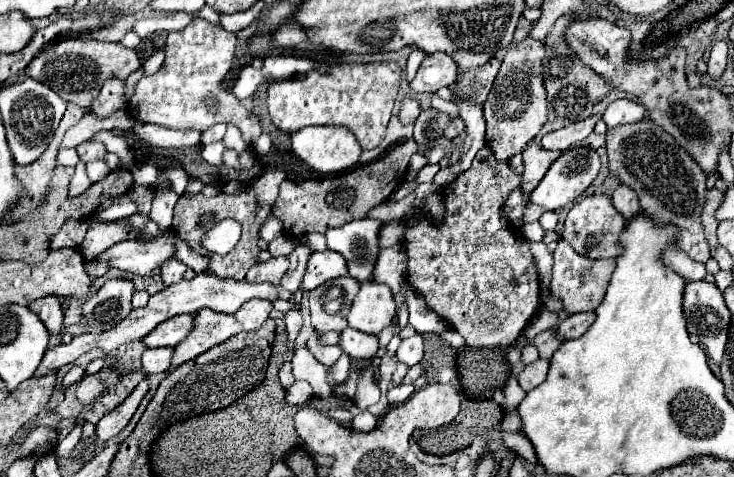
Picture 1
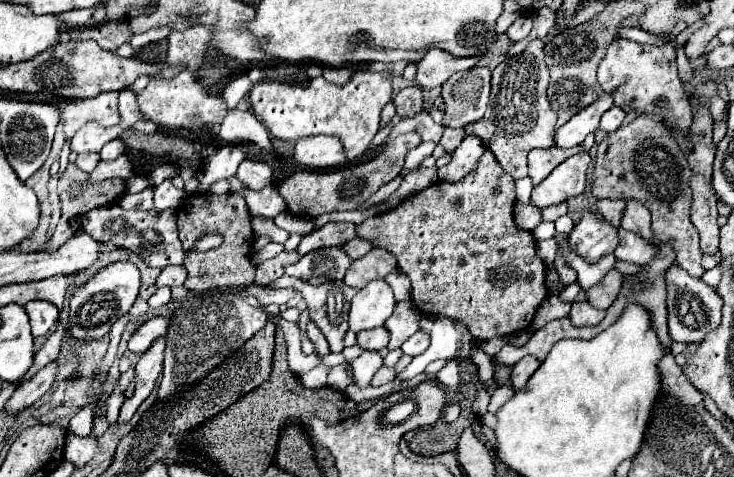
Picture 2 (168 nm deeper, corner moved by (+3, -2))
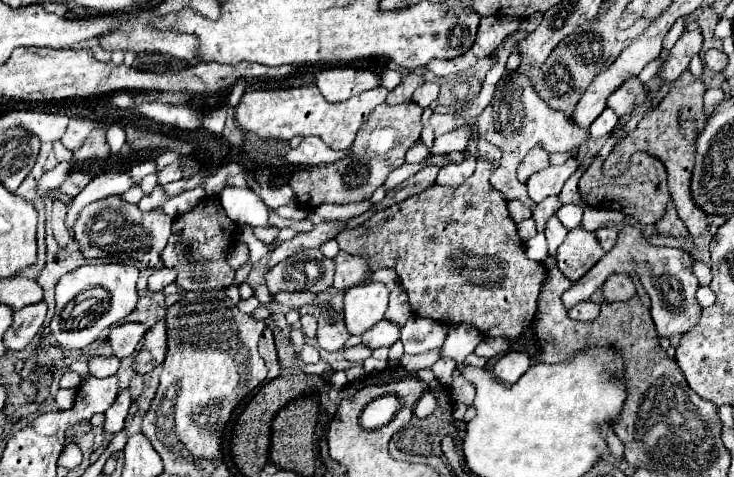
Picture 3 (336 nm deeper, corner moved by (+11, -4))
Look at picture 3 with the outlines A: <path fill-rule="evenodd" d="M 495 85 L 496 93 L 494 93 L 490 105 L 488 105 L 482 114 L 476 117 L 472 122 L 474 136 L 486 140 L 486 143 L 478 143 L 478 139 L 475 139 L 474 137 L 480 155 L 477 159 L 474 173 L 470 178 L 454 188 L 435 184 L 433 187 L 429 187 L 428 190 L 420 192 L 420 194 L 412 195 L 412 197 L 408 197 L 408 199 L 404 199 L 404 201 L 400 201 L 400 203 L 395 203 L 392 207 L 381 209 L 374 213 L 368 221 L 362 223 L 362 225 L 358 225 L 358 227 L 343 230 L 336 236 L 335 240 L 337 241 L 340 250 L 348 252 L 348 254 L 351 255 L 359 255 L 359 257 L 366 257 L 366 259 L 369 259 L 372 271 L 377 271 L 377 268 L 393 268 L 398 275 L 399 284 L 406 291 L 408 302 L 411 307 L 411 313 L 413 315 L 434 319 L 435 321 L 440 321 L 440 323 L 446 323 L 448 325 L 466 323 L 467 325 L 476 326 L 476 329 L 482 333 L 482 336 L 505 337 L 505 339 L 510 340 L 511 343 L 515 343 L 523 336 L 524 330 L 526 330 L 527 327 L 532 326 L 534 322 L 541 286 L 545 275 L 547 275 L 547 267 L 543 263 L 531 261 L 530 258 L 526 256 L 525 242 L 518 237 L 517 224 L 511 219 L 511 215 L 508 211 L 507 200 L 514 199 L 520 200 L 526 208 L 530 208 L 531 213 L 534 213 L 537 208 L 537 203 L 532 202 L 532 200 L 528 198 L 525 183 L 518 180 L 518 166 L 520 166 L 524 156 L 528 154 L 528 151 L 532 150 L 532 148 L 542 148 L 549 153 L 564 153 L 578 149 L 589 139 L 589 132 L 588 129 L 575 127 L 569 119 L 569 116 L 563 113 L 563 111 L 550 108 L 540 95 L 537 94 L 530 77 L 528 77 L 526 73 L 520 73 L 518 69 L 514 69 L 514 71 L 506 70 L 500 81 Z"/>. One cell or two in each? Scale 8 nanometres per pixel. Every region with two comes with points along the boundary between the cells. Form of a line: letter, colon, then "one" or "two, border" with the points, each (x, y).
A: two, border (486, 141), (491, 142), (500, 151), (499, 163), (492, 171), (489, 181), (507, 199)

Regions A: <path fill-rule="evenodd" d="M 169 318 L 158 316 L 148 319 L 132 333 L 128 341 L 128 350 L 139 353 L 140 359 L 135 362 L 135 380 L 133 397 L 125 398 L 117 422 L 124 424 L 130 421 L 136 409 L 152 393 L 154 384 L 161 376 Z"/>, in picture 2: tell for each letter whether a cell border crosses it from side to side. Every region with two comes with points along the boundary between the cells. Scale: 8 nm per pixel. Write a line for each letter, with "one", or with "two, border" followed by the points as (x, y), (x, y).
A: two, border (164, 337), (160, 336), (154, 340), (140, 354)

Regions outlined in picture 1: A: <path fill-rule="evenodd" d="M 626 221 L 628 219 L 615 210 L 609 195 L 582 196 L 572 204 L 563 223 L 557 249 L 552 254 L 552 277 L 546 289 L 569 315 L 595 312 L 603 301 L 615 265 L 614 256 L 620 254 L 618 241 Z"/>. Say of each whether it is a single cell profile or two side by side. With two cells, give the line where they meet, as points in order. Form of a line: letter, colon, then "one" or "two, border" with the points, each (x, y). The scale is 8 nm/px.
A: two, border (560, 238), (564, 238), (576, 252), (590, 258), (613, 258)

